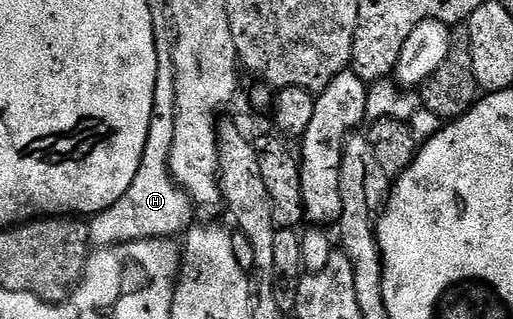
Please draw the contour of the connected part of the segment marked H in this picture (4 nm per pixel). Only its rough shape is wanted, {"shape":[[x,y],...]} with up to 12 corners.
{"shape":[[171,27],[156,32],[158,80],[146,152],[91,245],[175,239],[194,203],[170,172],[176,116]]}

